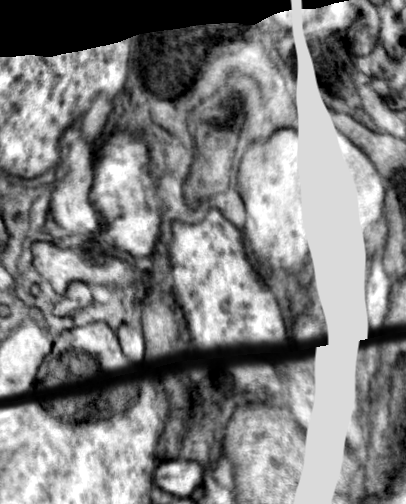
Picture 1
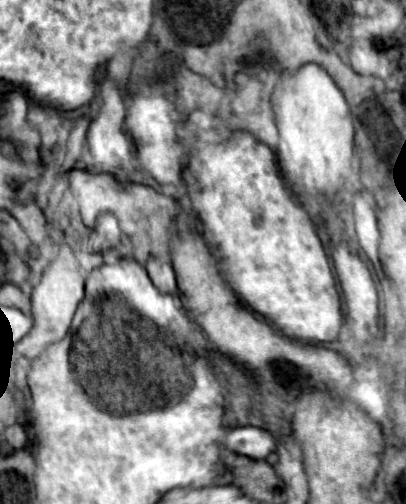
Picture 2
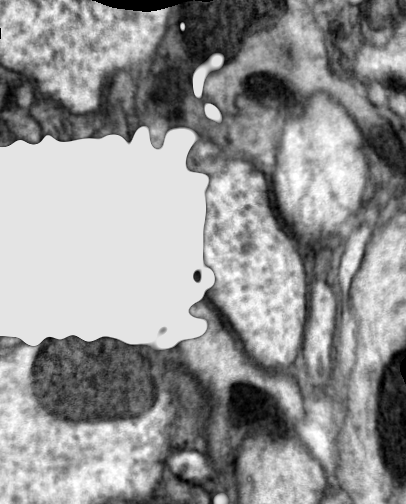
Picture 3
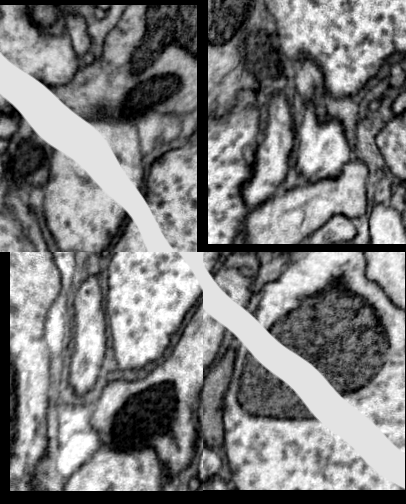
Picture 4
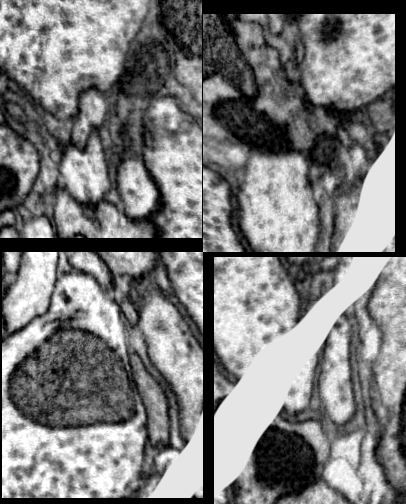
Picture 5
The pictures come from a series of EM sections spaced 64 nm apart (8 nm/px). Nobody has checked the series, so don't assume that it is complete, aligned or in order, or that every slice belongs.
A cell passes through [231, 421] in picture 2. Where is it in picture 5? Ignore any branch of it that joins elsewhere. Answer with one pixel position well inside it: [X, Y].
[152, 394]

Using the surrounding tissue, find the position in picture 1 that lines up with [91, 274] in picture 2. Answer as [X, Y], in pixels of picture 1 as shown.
[61, 334]

